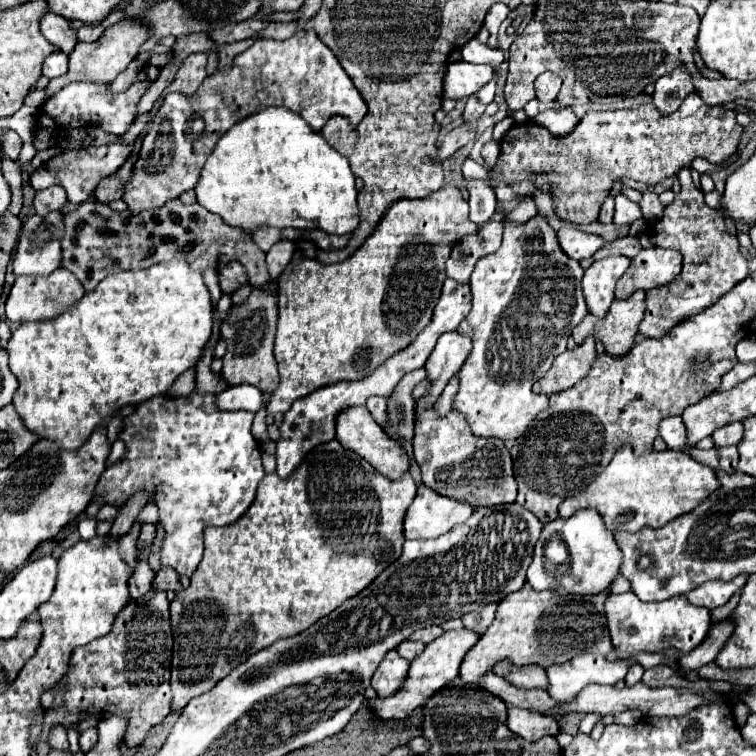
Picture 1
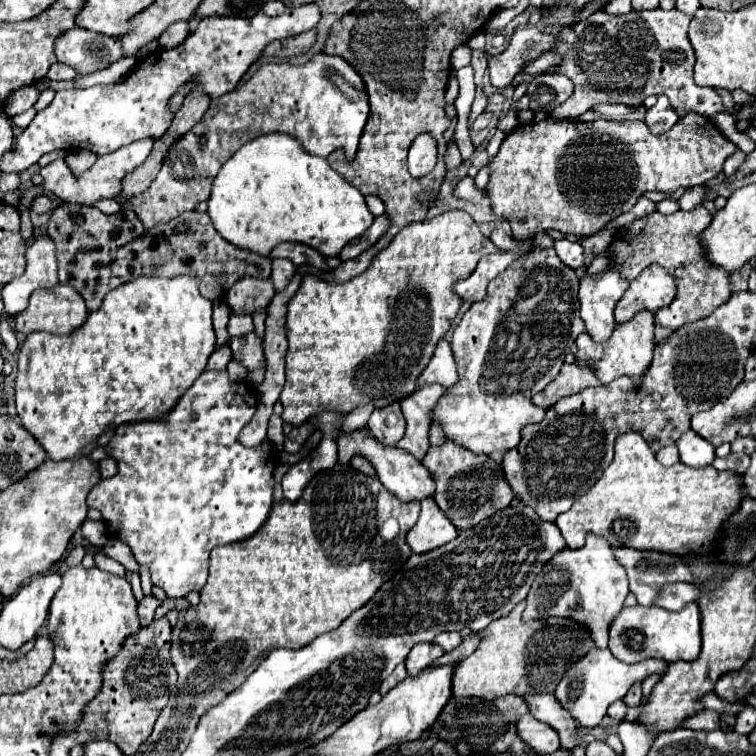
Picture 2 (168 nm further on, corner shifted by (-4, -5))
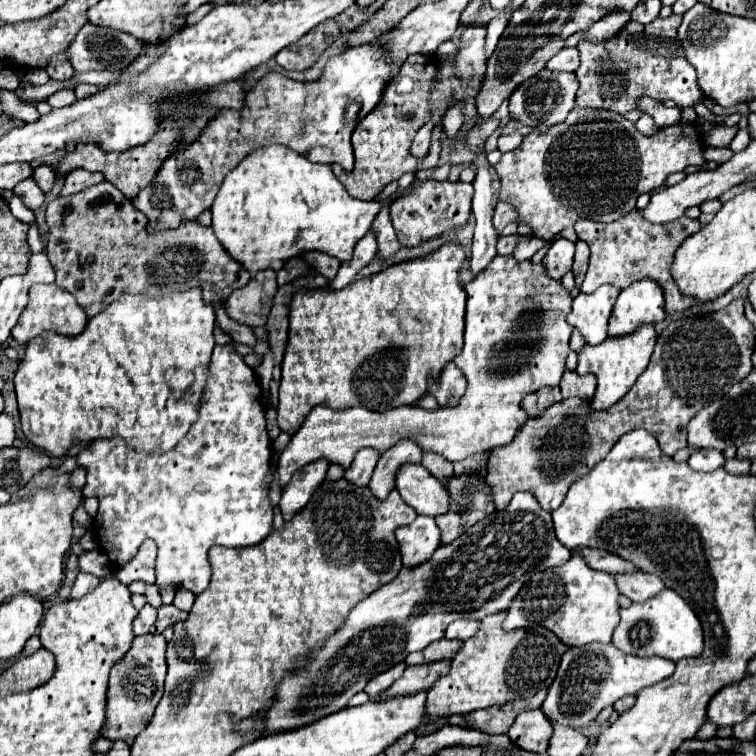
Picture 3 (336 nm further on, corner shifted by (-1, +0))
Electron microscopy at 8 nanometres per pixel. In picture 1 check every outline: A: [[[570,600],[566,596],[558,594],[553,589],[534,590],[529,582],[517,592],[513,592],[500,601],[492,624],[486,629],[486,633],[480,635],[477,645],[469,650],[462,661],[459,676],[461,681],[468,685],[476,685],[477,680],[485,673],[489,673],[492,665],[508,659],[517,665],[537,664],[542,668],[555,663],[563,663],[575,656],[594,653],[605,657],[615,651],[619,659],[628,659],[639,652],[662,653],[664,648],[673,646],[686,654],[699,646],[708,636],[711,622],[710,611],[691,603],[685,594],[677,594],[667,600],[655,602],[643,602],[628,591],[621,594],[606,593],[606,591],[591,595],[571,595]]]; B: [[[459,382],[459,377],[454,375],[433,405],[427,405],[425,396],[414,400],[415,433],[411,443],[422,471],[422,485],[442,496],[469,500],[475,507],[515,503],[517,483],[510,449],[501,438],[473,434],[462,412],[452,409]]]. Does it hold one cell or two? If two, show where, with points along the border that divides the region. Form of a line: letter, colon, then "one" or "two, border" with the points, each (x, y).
A: two, border (609, 593), (605, 598), (604, 610), (607, 630), (614, 650)
B: two, border (433, 404), (433, 409), (442, 416), (452, 409)

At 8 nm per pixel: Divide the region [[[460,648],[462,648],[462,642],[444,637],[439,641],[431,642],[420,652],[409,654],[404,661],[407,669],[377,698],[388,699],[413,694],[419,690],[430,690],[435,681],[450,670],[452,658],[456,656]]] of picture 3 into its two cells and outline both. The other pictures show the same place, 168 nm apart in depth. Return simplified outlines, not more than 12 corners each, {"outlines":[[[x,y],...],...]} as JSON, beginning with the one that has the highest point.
{"outlines":[[[440,638],[409,654],[405,664],[452,659],[462,642]],[[452,659],[407,665],[377,698],[430,690],[450,670]]]}

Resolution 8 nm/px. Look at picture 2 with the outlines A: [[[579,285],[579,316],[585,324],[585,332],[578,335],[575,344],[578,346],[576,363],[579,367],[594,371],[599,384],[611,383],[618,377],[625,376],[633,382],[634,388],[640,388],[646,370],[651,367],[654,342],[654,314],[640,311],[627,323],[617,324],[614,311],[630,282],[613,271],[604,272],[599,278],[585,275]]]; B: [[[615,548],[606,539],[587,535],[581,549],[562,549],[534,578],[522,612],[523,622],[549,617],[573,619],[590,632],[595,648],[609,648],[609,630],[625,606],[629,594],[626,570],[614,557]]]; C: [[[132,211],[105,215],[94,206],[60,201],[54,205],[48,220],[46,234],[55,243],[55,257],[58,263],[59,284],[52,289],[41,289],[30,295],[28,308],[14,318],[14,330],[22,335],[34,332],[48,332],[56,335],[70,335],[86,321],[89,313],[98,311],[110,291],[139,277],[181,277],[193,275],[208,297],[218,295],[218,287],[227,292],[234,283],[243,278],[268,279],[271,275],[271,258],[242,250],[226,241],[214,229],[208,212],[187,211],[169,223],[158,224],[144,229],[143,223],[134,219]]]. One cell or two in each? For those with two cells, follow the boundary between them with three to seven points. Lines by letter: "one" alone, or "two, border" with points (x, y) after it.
A: two, border (617, 324), (607, 339), (602, 342), (596, 342), (584, 332)
B: one
C: two, border (59, 284), (71, 286), (81, 297), (89, 312)

